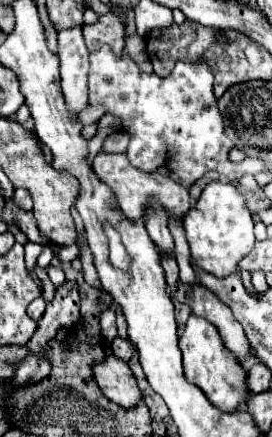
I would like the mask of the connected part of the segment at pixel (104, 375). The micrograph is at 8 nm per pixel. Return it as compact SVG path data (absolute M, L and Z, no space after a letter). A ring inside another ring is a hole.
M114 354L106 356L102 362L92 366L92 374L100 390L116 404L130 408L136 406L136 402L142 398L136 380L132 376L132 370L128 364L124 364Z

